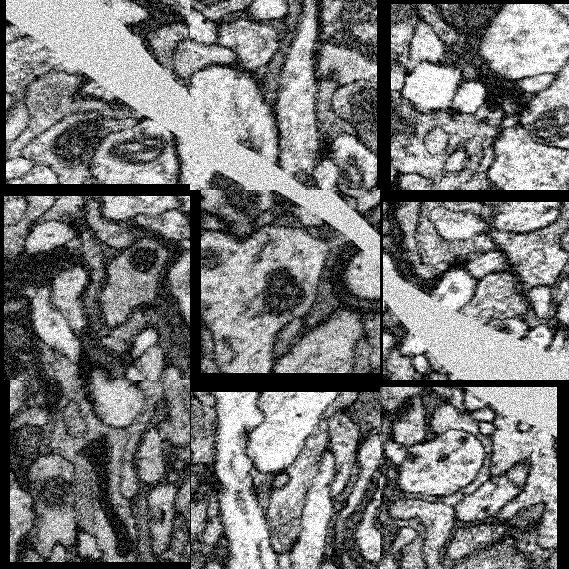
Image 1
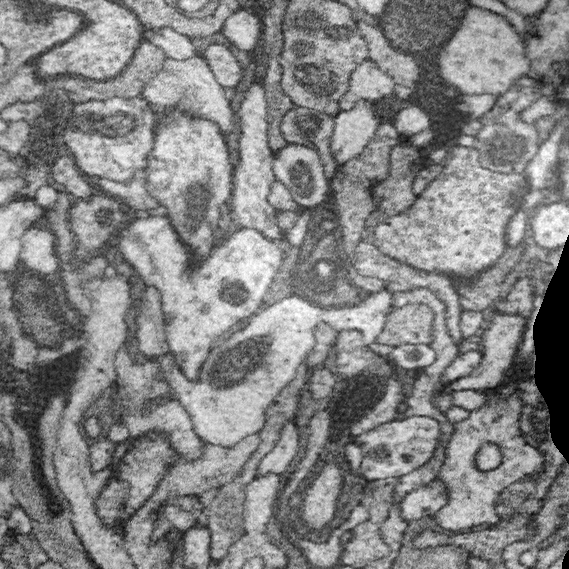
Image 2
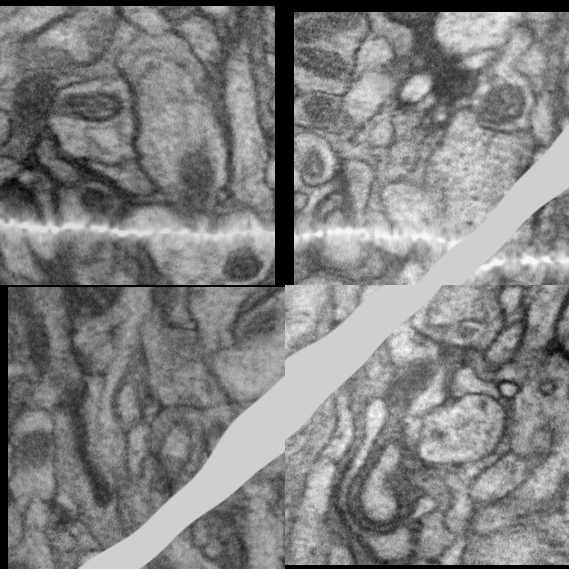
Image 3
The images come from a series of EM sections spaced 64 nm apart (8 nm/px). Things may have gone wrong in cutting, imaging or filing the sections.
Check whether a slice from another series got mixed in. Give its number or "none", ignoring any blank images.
none

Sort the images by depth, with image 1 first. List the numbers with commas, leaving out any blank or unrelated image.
1, 3, 2

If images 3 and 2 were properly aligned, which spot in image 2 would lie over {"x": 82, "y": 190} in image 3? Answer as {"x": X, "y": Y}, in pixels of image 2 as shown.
{"x": 95, "y": 209}

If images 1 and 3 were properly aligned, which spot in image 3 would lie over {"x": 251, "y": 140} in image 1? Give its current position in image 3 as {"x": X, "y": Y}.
{"x": 201, "y": 131}

